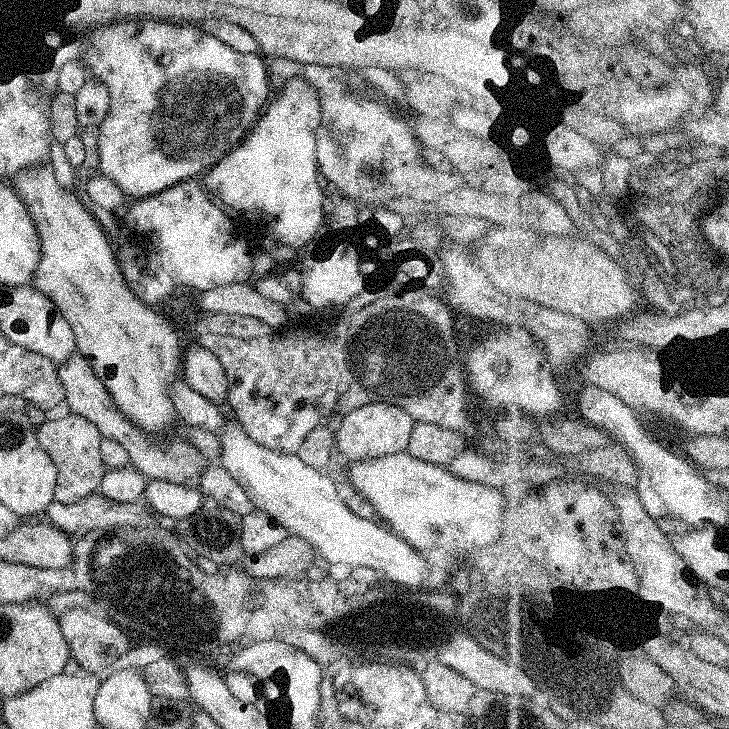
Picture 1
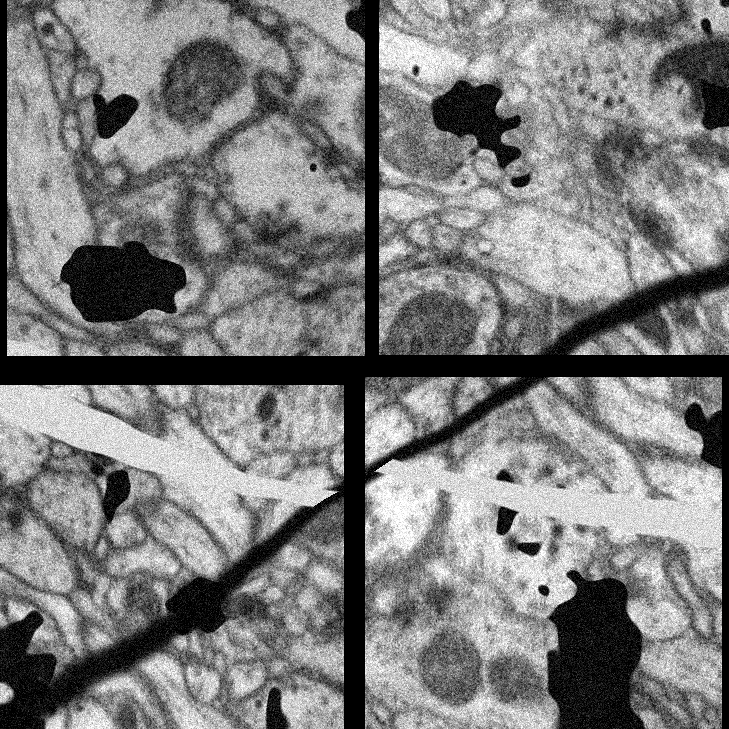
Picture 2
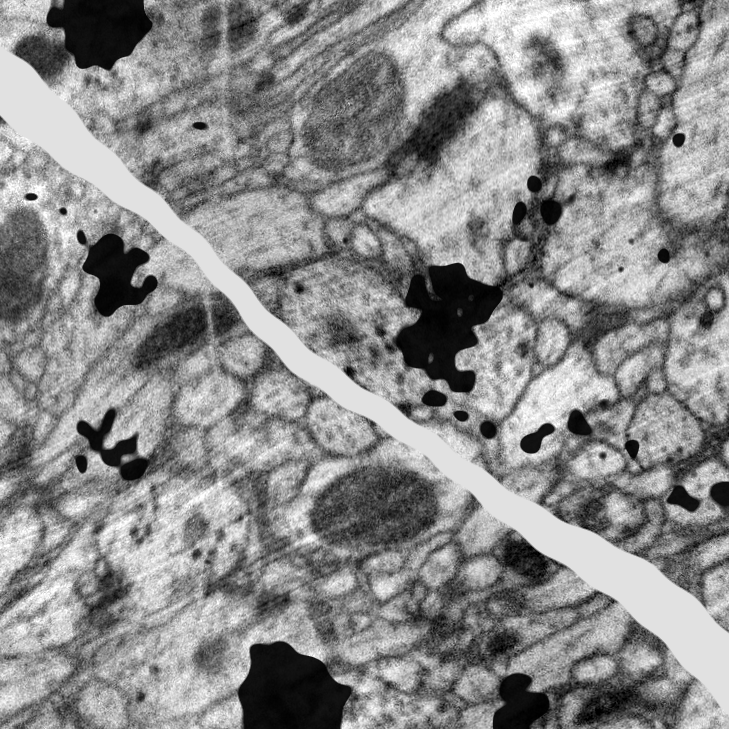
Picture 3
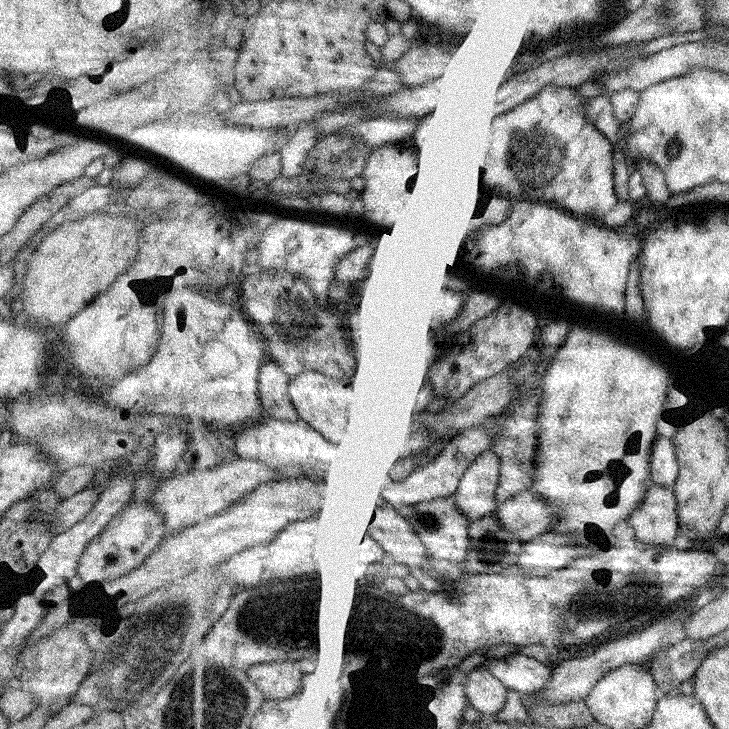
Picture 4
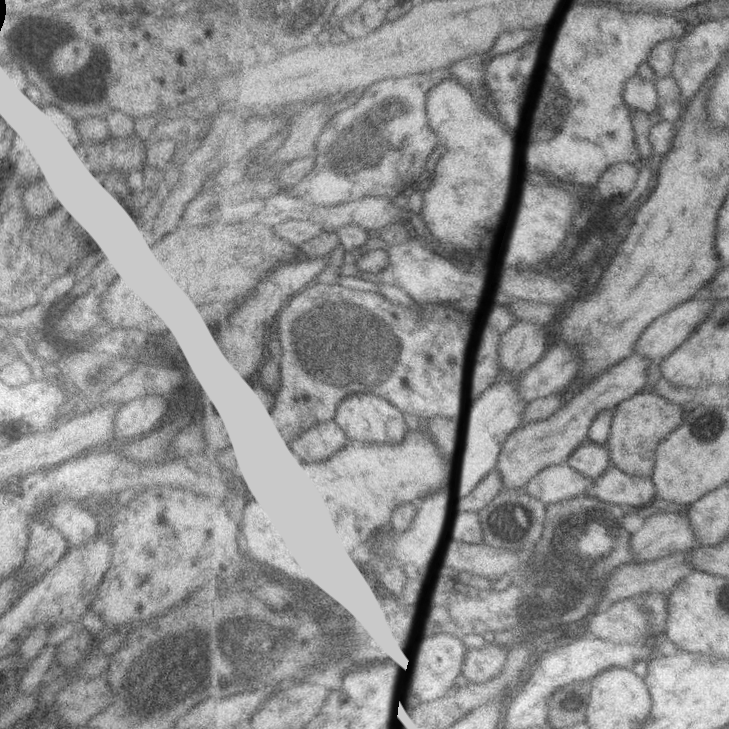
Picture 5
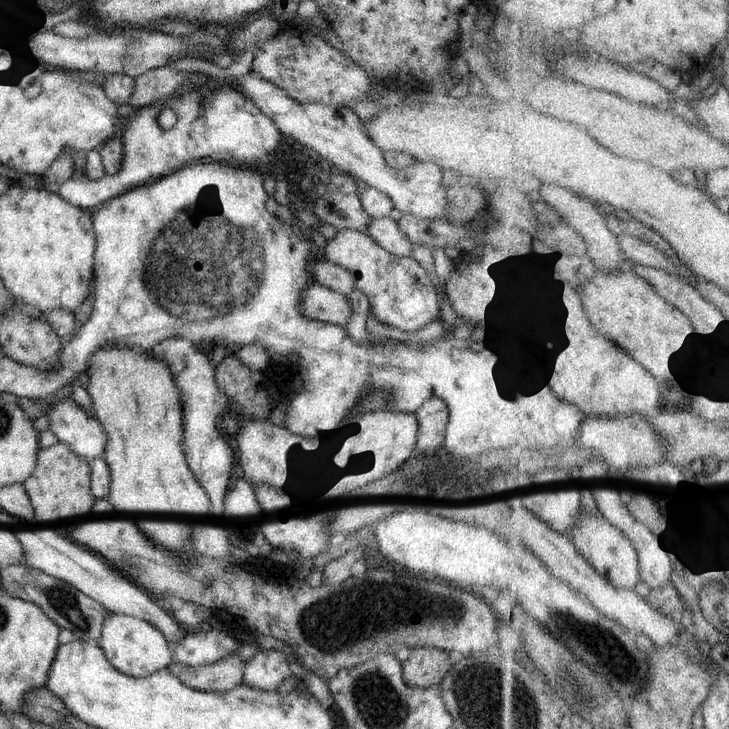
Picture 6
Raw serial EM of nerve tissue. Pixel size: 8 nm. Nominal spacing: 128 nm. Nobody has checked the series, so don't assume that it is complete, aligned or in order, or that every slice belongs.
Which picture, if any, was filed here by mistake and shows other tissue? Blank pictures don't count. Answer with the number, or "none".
none

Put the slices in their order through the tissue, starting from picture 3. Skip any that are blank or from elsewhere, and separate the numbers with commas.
3, 2, 5, 1, 4, 6

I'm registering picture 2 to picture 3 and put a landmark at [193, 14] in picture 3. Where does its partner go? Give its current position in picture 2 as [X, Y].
[565, 17]

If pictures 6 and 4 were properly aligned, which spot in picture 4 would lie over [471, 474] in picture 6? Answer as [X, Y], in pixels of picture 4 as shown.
[250, 447]

